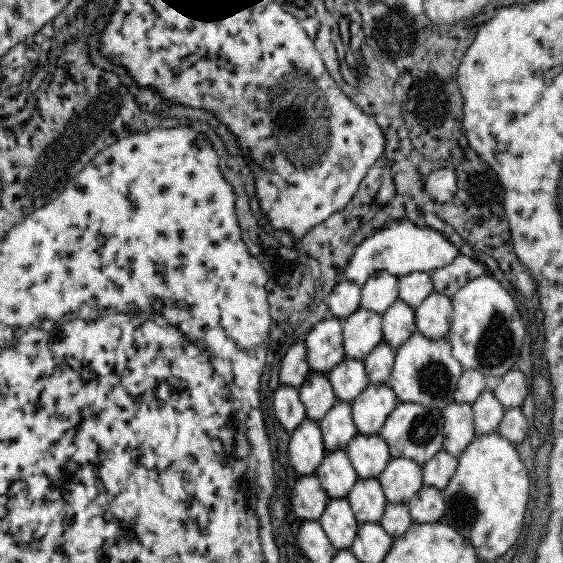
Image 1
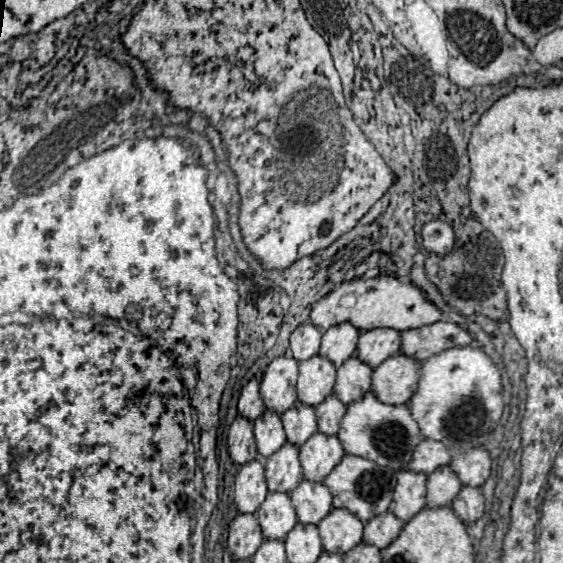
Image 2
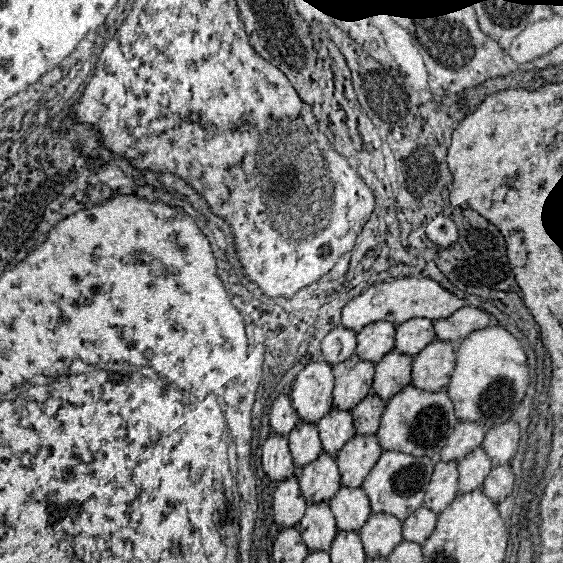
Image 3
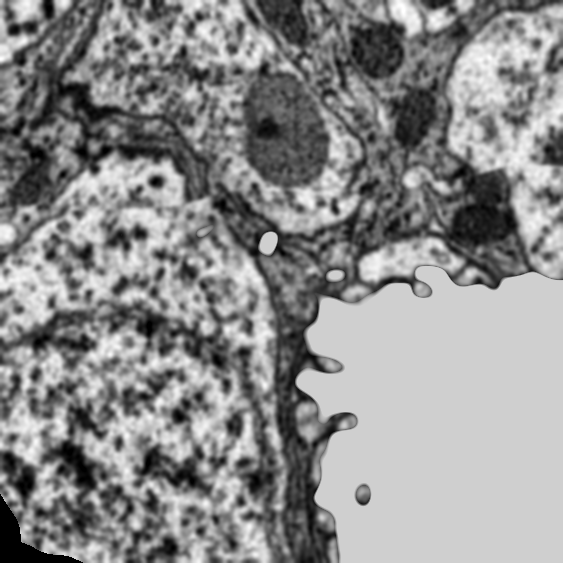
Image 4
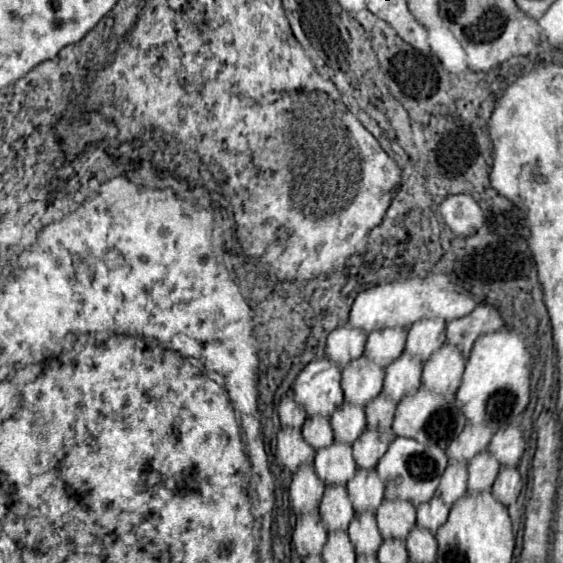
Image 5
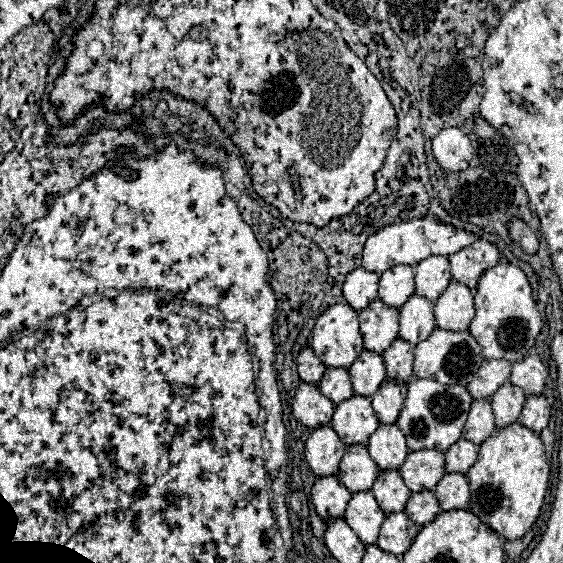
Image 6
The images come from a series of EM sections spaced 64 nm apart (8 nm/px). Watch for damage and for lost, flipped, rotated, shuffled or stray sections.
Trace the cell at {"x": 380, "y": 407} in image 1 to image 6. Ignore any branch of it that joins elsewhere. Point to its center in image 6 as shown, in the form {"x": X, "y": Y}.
{"x": 388, "y": 400}

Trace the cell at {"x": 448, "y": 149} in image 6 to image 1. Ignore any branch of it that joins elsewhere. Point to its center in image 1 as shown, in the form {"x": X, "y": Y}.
{"x": 441, "y": 185}

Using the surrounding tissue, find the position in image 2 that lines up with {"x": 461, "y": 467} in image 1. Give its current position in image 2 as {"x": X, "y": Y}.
{"x": 406, "y": 529}

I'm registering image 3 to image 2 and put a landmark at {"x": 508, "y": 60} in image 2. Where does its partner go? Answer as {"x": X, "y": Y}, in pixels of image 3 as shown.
{"x": 484, "y": 58}

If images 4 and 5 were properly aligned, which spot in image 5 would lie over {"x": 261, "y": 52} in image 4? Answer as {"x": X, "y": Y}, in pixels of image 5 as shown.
{"x": 299, "y": 68}

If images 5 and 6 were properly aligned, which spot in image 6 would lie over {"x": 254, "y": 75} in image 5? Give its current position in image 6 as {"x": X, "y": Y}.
{"x": 253, "y": 18}

